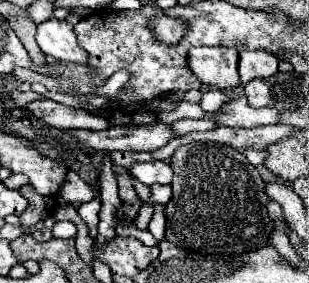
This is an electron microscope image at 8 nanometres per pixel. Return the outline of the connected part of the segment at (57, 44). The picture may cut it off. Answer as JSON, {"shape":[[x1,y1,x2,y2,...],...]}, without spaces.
{"shape":[[55,18,37,24,37,44,45,56,63,60,63,62,77,62,87,64,89,56,81,46,77,46,73,24,67,20,59,22]]}

